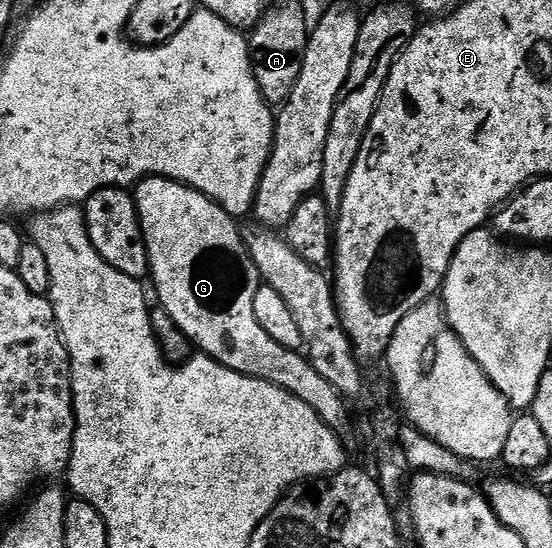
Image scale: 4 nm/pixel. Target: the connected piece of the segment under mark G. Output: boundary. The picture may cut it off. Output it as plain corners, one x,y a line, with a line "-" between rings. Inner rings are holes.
146,175
134,184
133,194
147,246
149,279
155,282
155,291
159,294
158,306
167,311
179,330
202,354
211,356
237,373
269,381
293,393
293,397
301,397
301,401
305,401
305,405
317,412
325,425
329,425
329,429
333,429
333,433
343,442
344,448
351,449
355,443
355,431
351,428
350,417
347,416
348,404
340,392
317,369
313,369
306,354
277,345
277,341
273,341
273,337
269,337
269,333
265,333
265,329
257,325
257,317
253,313
253,297
257,297
261,280
257,265
243,243
240,224
235,224
238,222
231,214
221,209
221,205
217,205
209,197
205,197
205,193
166,179
164,175

